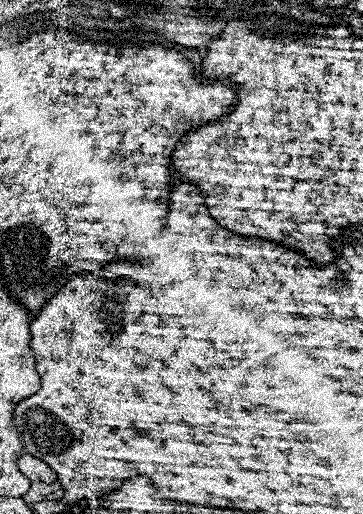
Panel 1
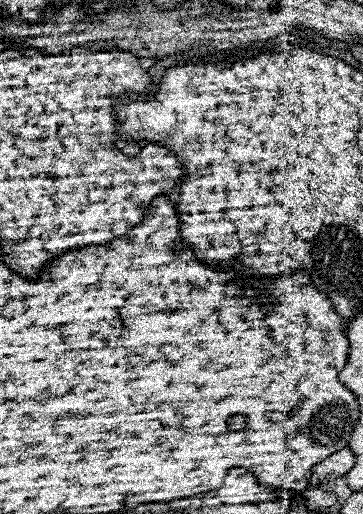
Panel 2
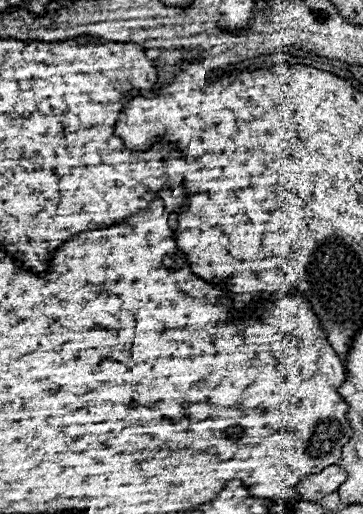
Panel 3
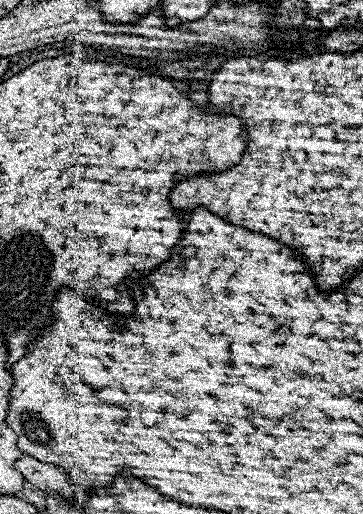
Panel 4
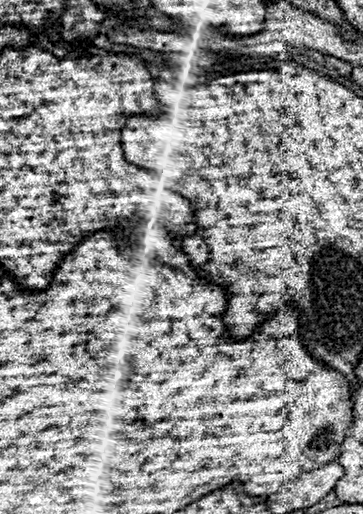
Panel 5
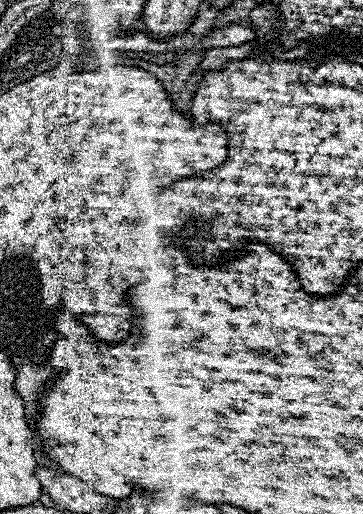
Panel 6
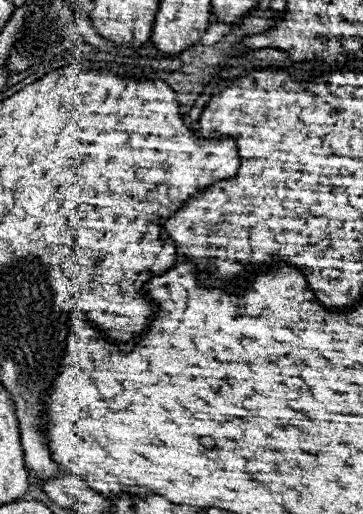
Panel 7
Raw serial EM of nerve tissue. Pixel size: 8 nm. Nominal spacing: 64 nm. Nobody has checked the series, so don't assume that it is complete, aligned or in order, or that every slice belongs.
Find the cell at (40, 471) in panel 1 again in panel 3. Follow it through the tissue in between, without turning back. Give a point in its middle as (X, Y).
(319, 485)

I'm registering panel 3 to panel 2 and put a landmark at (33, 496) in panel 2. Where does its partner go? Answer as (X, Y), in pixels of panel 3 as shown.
(37, 484)

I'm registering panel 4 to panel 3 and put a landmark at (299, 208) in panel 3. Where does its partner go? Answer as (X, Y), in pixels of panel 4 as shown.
(59, 196)

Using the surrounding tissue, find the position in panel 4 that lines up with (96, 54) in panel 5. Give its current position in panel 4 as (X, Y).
(268, 60)

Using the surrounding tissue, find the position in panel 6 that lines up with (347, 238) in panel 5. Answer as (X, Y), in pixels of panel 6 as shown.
(2, 237)

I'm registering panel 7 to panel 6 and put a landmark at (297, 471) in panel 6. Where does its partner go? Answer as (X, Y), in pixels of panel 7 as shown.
(286, 476)

